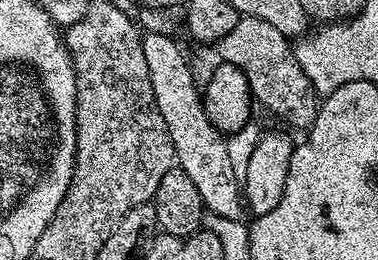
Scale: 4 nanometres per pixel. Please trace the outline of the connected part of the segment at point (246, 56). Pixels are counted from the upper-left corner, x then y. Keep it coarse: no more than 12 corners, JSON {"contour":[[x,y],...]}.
{"contour":[[240,16],[217,44],[251,97],[303,130],[319,97],[288,36]]}

